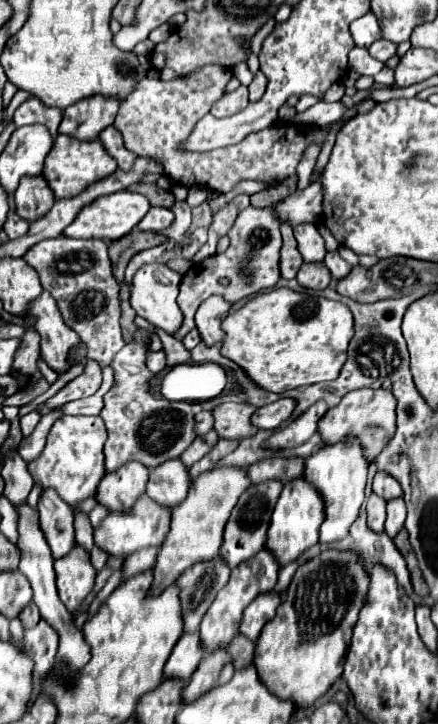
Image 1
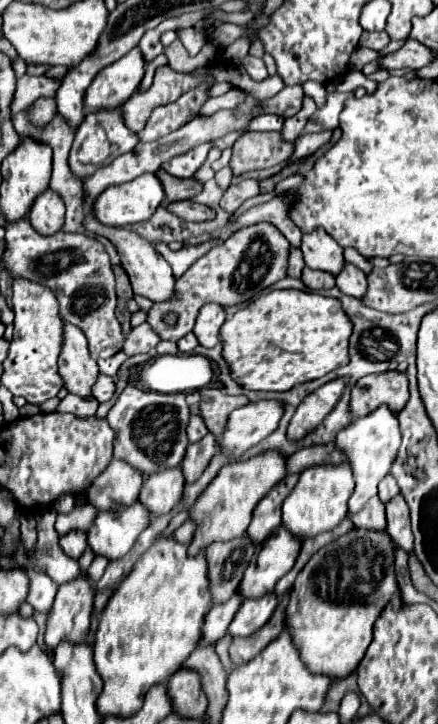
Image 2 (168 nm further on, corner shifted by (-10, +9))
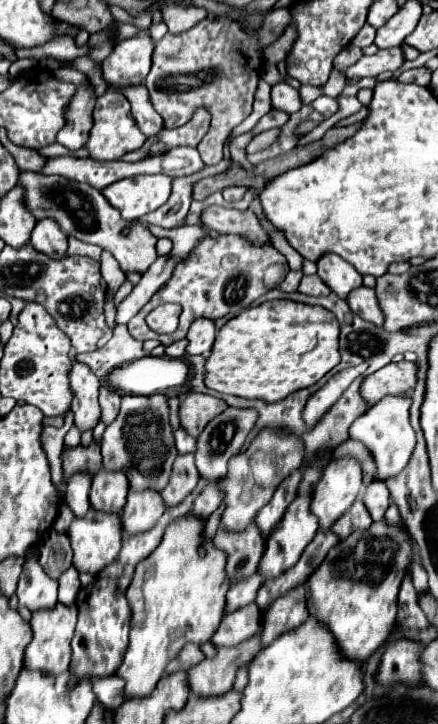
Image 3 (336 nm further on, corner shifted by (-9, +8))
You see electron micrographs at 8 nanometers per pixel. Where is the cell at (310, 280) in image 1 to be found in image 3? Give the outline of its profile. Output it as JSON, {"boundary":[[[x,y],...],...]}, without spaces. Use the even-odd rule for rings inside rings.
{"boundary":[[[303,275],[301,283],[299,283],[299,293],[319,297],[319,295],[329,295],[331,289],[319,279],[319,275]]]}

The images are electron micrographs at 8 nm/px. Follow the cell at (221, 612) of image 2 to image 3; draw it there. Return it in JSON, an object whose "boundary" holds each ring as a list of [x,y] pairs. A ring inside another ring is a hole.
{"boundary":[[[253,573],[251,577],[245,577],[245,579],[239,579],[227,593],[227,609],[225,613],[231,613],[233,609],[239,609],[239,607],[245,607],[249,603],[255,601],[257,597],[257,591],[259,587],[263,585],[263,575],[261,573]]]}

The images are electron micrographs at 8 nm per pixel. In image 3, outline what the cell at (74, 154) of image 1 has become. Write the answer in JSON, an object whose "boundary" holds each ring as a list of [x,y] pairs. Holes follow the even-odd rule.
{"boundary":[[[105,93],[103,97],[97,97],[95,109],[93,109],[93,129],[85,145],[93,159],[101,159],[101,161],[119,159],[125,153],[139,149],[145,141],[147,137],[135,127],[135,121],[129,111],[129,103],[125,101],[125,97],[121,97],[121,93]]]}

